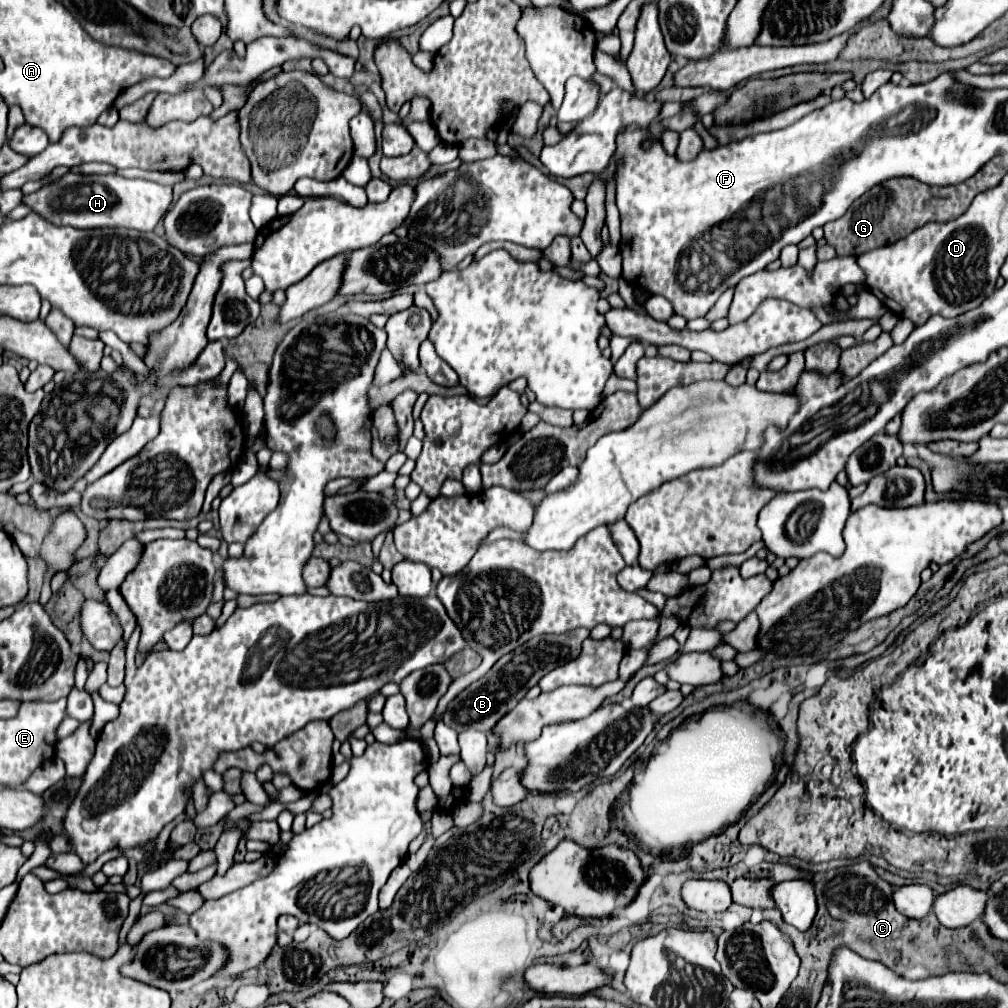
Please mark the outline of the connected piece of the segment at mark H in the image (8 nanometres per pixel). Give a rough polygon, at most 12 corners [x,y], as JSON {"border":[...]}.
{"border":[[70,171],[24,203],[56,225],[154,231],[172,187]]}

